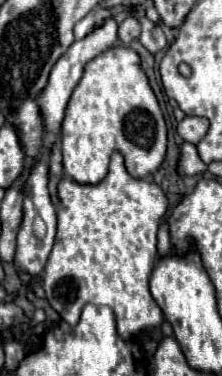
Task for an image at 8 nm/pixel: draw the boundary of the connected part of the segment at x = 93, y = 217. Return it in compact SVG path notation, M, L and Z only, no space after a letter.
M115 153L111 157L109 173L99 185L77 185L75 181L63 177L57 185L57 237L53 251L45 265L43 289L47 303L65 319L69 325L77 325L83 305L107 305L115 311L117 333L121 339L133 339L143 329L159 327L163 323L163 313L149 293L149 277L157 261L157 231L159 223L167 213L167 197L151 181L135 179L125 171L123 157Z

